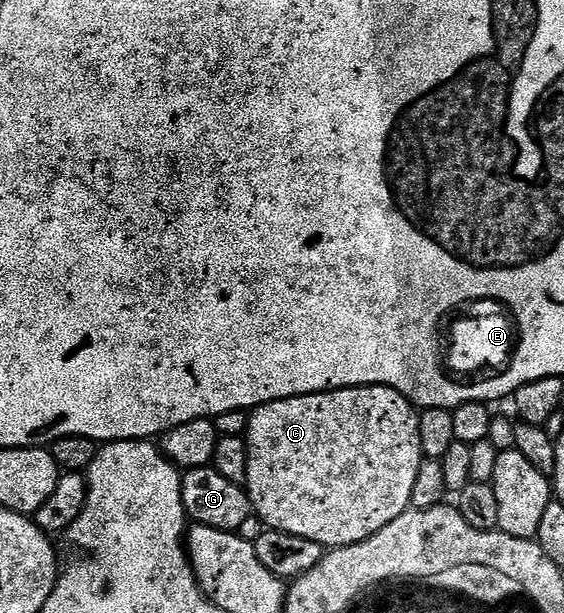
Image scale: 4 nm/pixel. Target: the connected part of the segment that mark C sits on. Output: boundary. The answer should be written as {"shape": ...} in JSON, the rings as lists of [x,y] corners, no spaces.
{"shape":[[[343,387],[340,391],[319,391],[316,395],[298,395],[263,403],[250,412],[245,438],[249,449],[249,477],[245,490],[251,499],[252,512],[263,522],[264,528],[281,533],[293,533],[293,537],[305,537],[305,541],[317,541],[317,545],[325,549],[357,545],[357,541],[373,537],[377,529],[385,529],[389,521],[397,521],[397,517],[401,517],[401,513],[405,513],[411,507],[413,485],[417,482],[417,469],[421,469],[425,458],[421,449],[419,411],[392,387]]]}

